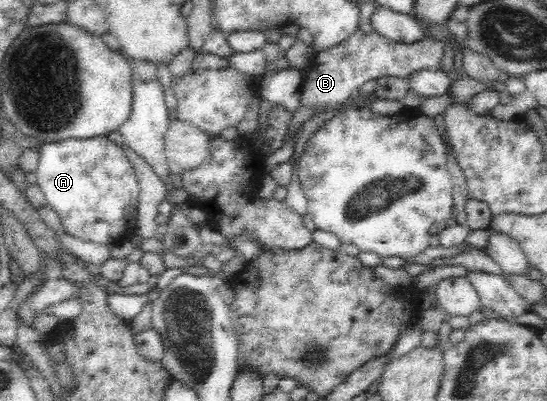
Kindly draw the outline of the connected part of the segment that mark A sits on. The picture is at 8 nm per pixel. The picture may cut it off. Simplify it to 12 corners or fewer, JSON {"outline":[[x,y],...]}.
{"outline":[[105,135],[44,142],[36,183],[61,230],[136,234],[140,186]]}

